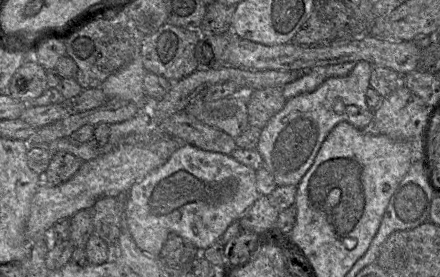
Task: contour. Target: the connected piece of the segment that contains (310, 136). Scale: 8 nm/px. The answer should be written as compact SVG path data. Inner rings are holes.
M366 61L356 62L347 76L327 78L315 91L287 100L284 108L261 129L256 149L277 186L299 184L322 143L338 123L348 122L359 130L371 129L374 111L366 103L366 92L370 88L372 69Z

